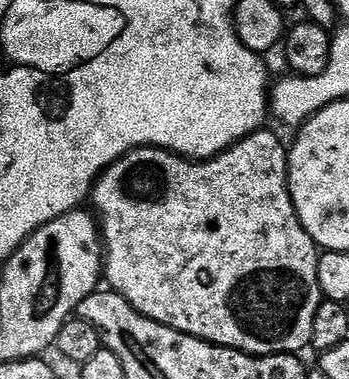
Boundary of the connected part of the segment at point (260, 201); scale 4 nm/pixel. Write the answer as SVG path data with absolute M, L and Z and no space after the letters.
M259 130L245 136L239 144L213 156L211 160L188 160L167 152L165 148L135 148L110 165L97 180L92 189L93 211L100 225L100 236L104 241L104 280L113 291L118 292L140 314L152 318L169 328L180 330L189 336L206 340L210 344L221 344L223 348L239 348L252 356L275 354L298 354L301 348L310 348L314 339L316 310L324 299L320 282L316 278L316 266L320 249L313 238L298 221L294 203L290 197L288 175L288 148L274 132Z

